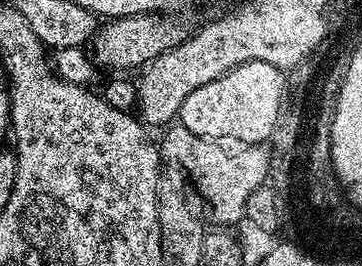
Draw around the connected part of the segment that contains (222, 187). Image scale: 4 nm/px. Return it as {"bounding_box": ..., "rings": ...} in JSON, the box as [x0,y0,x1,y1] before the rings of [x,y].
{"bounding_box":[158,125,268,225],"rings":[[[171,125],[162,132],[163,143],[158,144],[160,156],[167,159],[187,176],[190,186],[203,198],[207,211],[215,225],[235,223],[247,213],[249,193],[268,182],[268,148],[263,145],[239,145],[236,151],[226,151],[222,142],[202,139],[197,133],[189,133],[181,125]]]}

